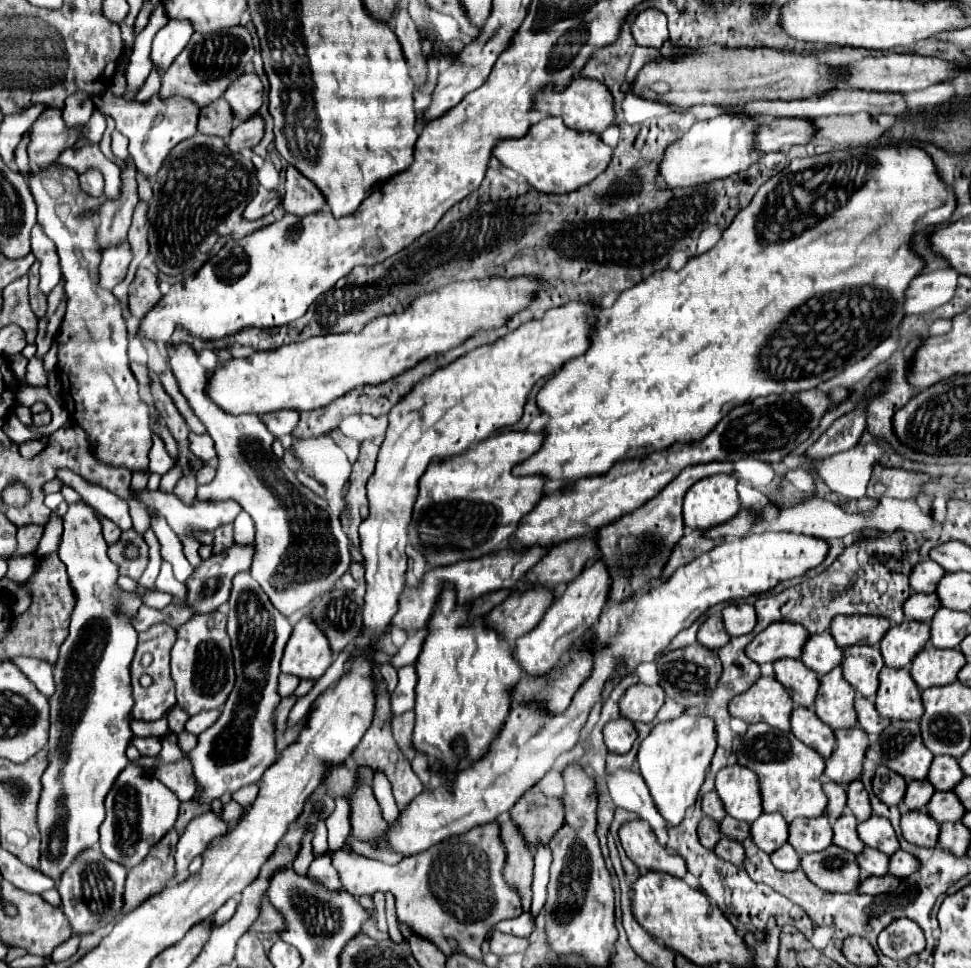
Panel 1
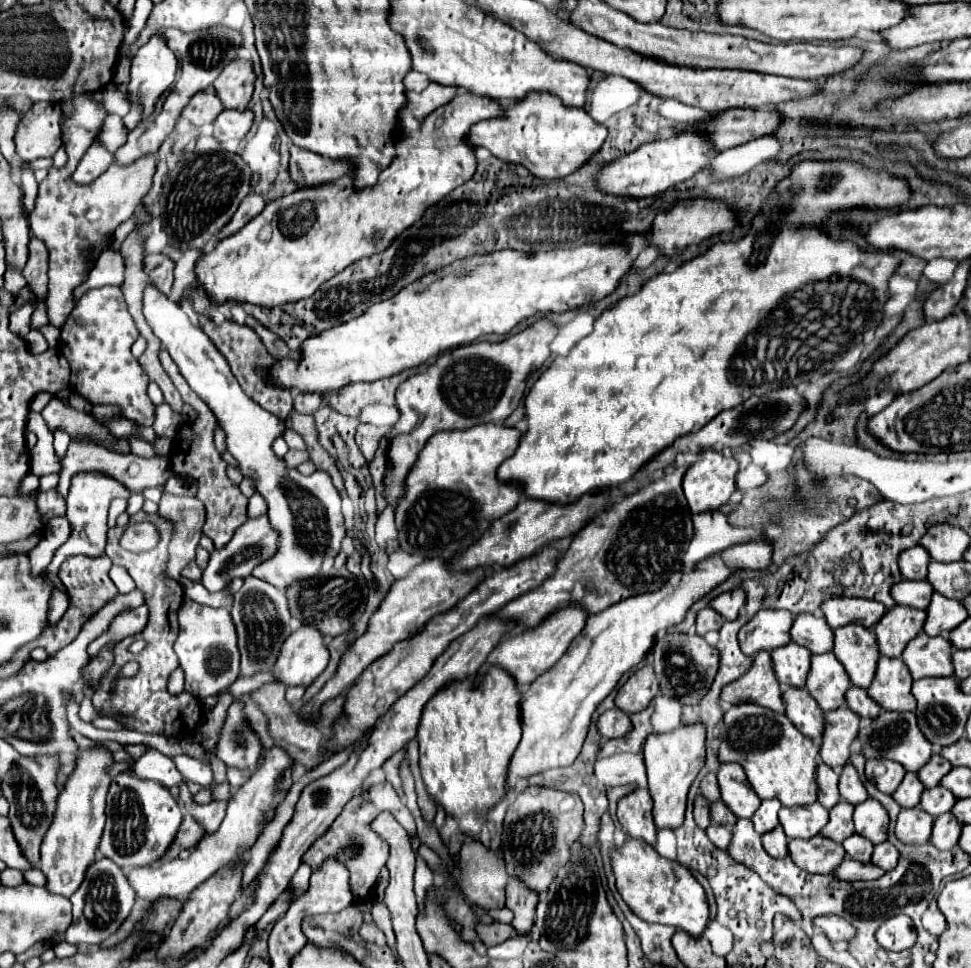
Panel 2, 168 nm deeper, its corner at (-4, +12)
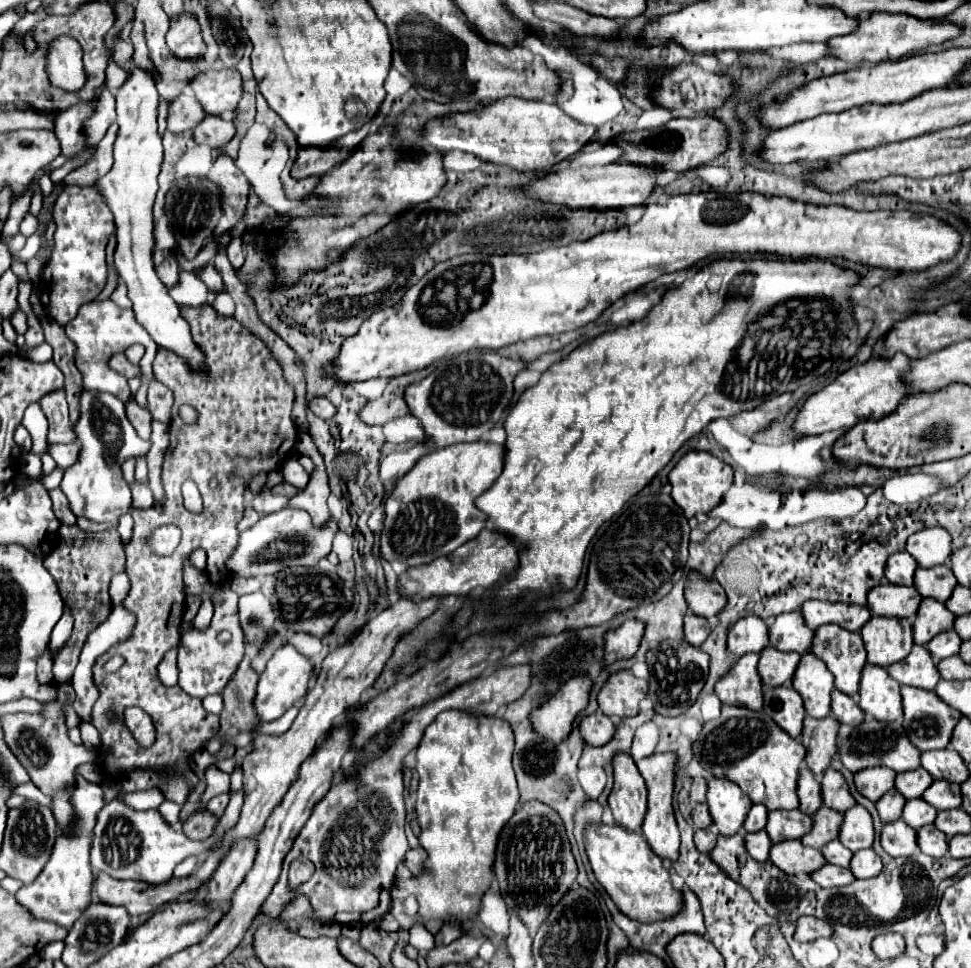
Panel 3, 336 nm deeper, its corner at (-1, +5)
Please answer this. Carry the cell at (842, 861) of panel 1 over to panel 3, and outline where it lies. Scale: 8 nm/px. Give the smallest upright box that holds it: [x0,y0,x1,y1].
[769,840,825,874]

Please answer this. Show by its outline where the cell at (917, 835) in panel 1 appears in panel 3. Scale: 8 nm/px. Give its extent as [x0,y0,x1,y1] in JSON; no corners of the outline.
[881,820,919,856]

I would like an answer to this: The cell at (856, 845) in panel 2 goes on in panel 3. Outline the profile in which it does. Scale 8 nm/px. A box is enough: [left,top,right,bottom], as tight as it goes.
[821,840,853,866]

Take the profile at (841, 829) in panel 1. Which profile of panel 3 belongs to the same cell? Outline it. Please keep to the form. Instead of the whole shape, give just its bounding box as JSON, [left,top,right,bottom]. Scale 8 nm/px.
[801,806,843,848]

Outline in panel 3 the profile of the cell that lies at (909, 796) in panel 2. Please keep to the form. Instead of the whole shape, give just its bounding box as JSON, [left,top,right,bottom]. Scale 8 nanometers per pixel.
[875,790,905,822]

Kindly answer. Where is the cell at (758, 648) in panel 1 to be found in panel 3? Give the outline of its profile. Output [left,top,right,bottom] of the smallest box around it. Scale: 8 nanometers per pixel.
[727,616,769,656]

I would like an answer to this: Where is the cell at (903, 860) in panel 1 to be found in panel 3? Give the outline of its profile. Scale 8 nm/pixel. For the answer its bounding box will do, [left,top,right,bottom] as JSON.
[849,848,883,878]

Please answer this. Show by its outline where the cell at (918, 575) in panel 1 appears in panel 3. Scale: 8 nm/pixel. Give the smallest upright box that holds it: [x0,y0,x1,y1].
[885,552,917,586]

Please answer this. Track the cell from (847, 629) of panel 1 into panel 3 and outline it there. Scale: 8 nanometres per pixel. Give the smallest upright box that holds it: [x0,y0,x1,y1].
[801,600,871,630]

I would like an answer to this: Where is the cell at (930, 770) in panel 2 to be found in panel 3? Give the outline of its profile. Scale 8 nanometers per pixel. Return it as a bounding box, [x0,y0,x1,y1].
[895,768,933,800]

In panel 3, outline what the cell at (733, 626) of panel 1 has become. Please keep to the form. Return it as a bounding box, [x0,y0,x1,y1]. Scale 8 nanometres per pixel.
[685,570,727,618]

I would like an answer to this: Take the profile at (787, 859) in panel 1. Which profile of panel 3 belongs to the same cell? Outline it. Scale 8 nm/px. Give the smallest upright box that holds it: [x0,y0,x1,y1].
[745,830,771,862]

